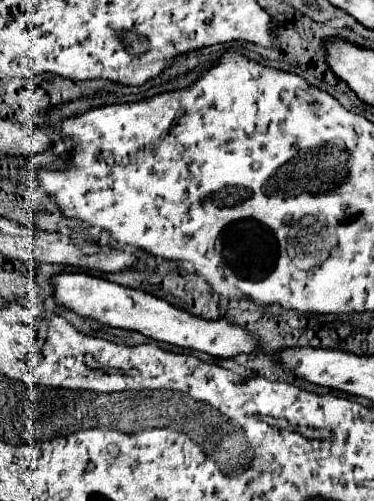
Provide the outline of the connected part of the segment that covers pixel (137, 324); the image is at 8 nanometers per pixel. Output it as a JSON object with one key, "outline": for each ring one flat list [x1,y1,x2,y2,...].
{"outline":[[55,273,51,275,51,289,53,289,55,301,61,307,109,327,139,331,145,337,155,341,165,341,177,347,203,351,213,357,235,357,239,353,257,351,257,339,245,329,237,325,229,325,225,319,207,321,207,319,193,317,145,291,129,289,101,277,93,277,87,273]]}

